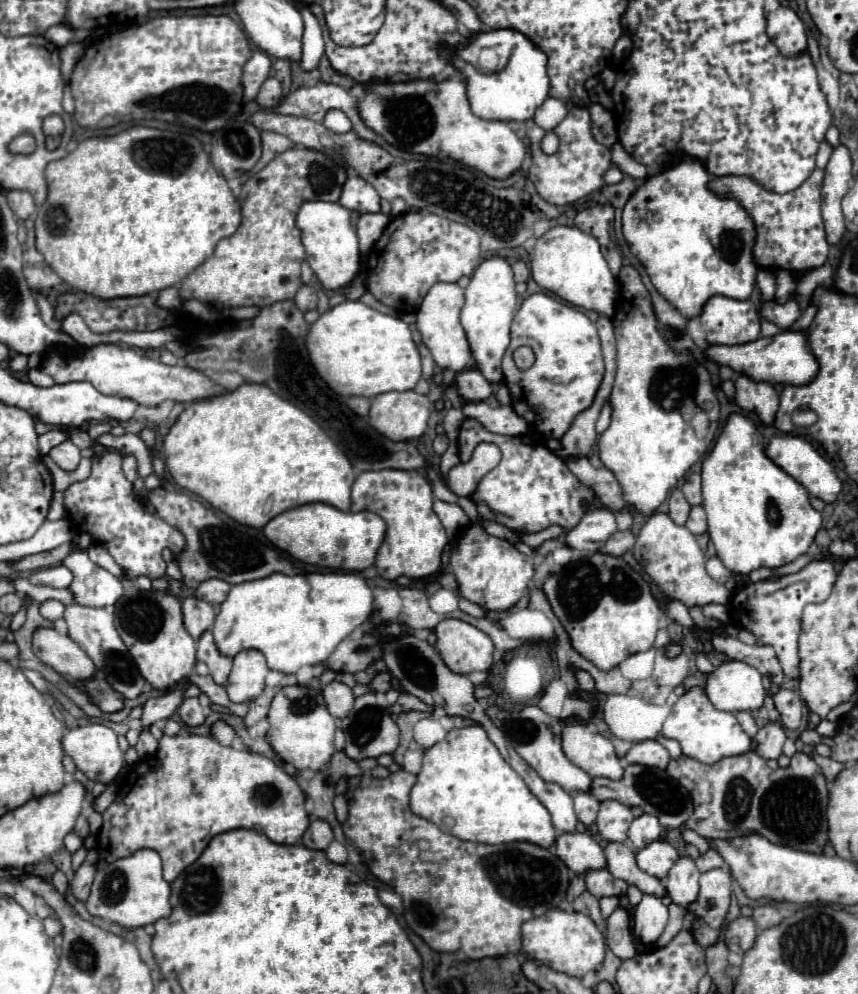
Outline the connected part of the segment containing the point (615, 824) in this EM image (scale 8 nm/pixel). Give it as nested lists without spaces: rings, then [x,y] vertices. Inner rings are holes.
[[[604,800],[598,812],[598,832],[606,842],[624,842],[628,838],[630,822],[634,820],[628,806],[616,800]]]

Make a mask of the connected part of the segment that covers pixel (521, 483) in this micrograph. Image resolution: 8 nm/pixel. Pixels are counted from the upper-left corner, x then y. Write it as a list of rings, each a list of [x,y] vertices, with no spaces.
[[[468,418],[460,428],[460,460],[468,462],[472,450],[478,442],[494,442],[502,450],[500,464],[490,470],[476,486],[470,496],[472,502],[484,502],[492,512],[500,514],[498,524],[516,530],[520,534],[534,534],[550,524],[560,524],[564,530],[570,530],[584,516],[582,500],[594,502],[594,494],[590,488],[578,482],[578,478],[568,470],[566,462],[550,452],[542,444],[524,442],[518,436],[500,436],[484,430],[484,426],[472,418]]]

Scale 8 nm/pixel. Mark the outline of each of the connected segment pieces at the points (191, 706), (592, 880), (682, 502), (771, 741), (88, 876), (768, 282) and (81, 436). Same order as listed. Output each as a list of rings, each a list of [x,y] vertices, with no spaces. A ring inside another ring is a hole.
[[[188,698],[178,708],[178,714],[186,726],[200,726],[206,720],[206,714],[198,702],[198,698]]]
[[[588,870],[586,872],[586,890],[596,898],[606,896],[622,896],[626,894],[628,884],[624,880],[612,878],[608,870]]]
[[[676,488],[676,490],[672,492],[668,504],[670,504],[668,516],[670,516],[678,526],[684,526],[686,520],[688,520],[688,514],[690,514],[690,504],[686,502],[686,498],[684,498],[684,494],[682,494],[680,488]]]
[[[766,724],[754,736],[754,742],[756,742],[754,752],[760,754],[764,760],[778,758],[782,754],[784,740],[786,740],[786,732],[784,732],[784,728],[780,724]]]
[[[90,850],[84,864],[78,868],[78,872],[74,874],[74,880],[70,882],[70,892],[74,894],[76,900],[80,902],[86,902],[88,894],[90,894],[90,888],[92,888],[92,880],[94,880],[94,872],[96,872],[96,850]]]
[[[760,269],[757,273],[757,285],[761,293],[761,303],[773,299],[776,292],[774,273],[769,269]]]
[[[68,428],[68,430],[72,432],[72,442],[74,442],[80,450],[90,448],[90,446],[94,444],[94,440],[88,438],[88,432],[82,432],[82,430],[78,430],[78,428]]]

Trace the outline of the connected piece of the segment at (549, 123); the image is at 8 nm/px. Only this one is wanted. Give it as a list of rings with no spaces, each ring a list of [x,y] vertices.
[[[546,98],[542,102],[542,106],[536,110],[534,122],[544,130],[552,130],[558,122],[562,122],[566,112],[568,112],[568,104],[566,102],[558,100],[558,98]]]

